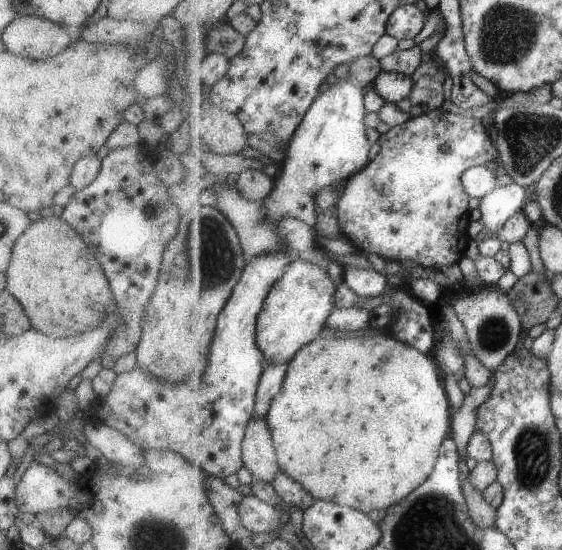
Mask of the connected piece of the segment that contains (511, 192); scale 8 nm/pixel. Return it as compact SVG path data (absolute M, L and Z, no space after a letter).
M515 182L507 186L497 186L491 190L479 204L481 218L470 224L471 238L482 232L491 232L489 237L495 236L495 233L505 226L513 214L524 210L527 198L529 198L529 190Z

